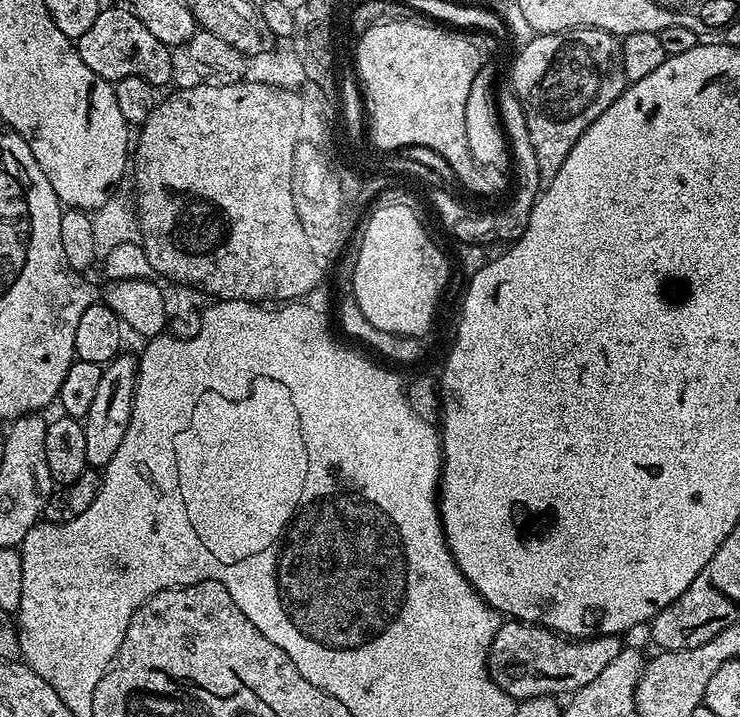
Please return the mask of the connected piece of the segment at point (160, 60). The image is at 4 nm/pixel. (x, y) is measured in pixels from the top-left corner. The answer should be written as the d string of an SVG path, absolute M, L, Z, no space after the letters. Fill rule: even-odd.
M127 6L121 8L101 7L98 18L94 18L94 26L86 30L79 40L75 41L78 54L94 74L103 80L115 82L122 78L146 78L146 82L157 86L168 84L172 80L172 52L169 45L158 42L146 26Z

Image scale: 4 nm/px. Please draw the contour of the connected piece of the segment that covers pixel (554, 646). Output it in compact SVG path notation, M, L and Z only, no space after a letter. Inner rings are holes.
M505 619L500 625L488 651L488 674L492 681L514 701L529 700L535 696L567 697L589 682L594 682L614 658L618 658L620 636L594 636L578 640L561 636L538 624L522 624Z

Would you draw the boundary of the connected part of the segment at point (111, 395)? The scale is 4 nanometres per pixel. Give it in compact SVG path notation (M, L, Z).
M121 354L115 356L110 363L103 365L102 382L98 382L94 403L90 405L88 415L82 421L86 434L84 462L93 469L103 470L110 462L110 458L118 454L118 446L122 446L122 438L126 438L126 426L130 426L130 414L136 393L137 363L135 355Z

